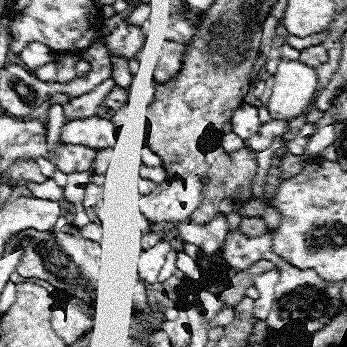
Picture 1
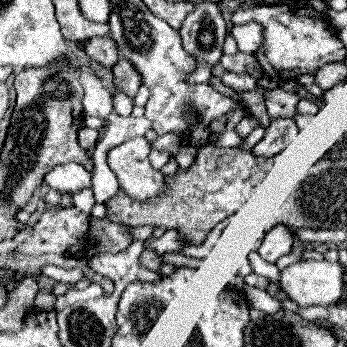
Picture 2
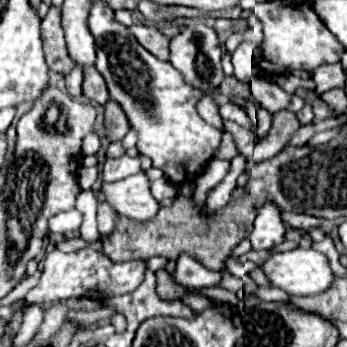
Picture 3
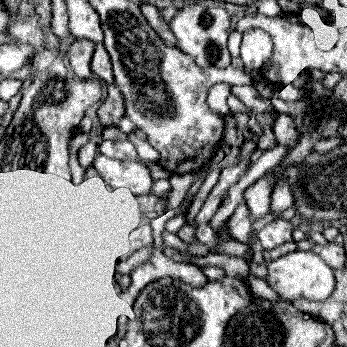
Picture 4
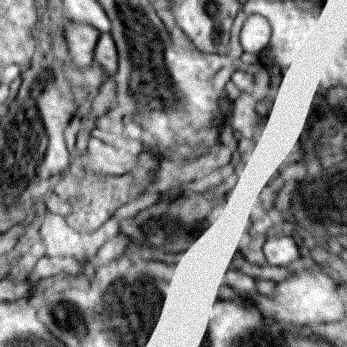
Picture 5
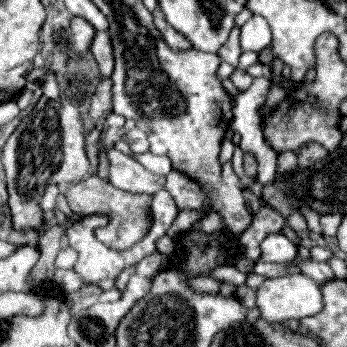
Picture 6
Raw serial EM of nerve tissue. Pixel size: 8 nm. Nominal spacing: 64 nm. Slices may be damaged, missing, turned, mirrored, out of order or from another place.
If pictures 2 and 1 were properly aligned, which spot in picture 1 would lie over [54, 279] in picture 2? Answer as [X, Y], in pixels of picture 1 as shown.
[240, 313]

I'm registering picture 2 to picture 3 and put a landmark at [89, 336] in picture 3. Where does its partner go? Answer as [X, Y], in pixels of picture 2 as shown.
[74, 295]

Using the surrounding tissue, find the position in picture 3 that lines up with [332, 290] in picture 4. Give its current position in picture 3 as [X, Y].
[324, 287]

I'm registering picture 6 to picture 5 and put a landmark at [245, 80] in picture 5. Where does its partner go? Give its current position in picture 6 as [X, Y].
[245, 81]

